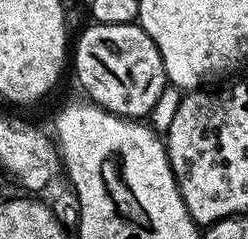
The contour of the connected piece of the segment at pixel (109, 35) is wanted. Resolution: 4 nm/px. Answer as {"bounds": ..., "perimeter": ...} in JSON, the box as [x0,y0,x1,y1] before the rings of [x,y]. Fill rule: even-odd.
{"bounds":[71,23,169,120],"perimeter":[[[90,23],[78,33],[77,38],[75,56],[73,58],[72,55],[71,60],[72,63],[74,60],[75,72],[89,94],[88,99],[114,115],[123,115],[136,120],[148,117],[169,83],[162,55],[159,54],[154,40],[143,30],[140,23],[127,26]]]}

